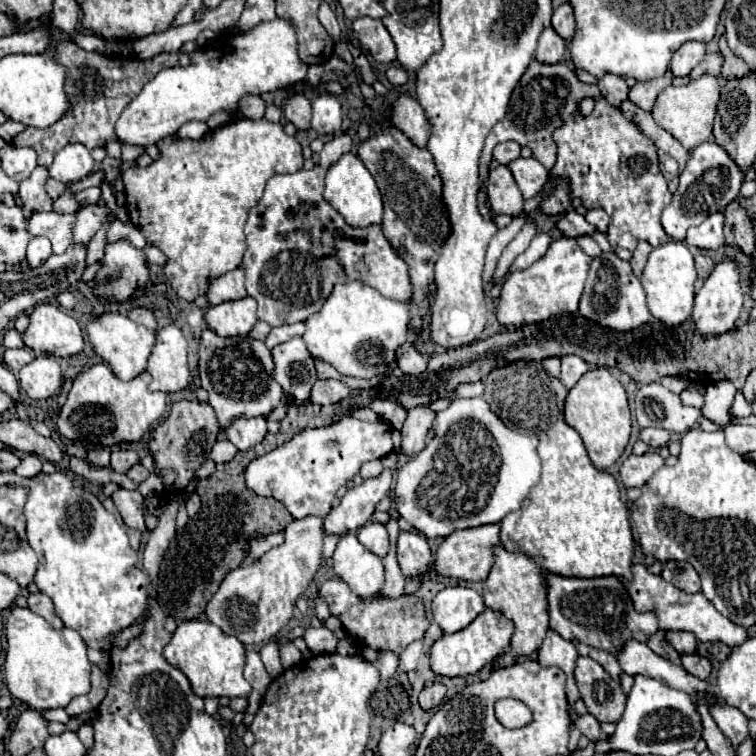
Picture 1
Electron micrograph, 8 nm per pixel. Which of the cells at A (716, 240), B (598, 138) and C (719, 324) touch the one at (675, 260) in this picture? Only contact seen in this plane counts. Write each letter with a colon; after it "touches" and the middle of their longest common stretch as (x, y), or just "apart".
A: touches (688, 245)
B: touches (662, 243)
C: touches (693, 303)

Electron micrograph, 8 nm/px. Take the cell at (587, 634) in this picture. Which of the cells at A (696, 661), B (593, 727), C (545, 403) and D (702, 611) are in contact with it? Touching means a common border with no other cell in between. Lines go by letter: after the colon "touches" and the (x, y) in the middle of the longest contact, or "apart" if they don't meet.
A: apart
B: apart
C: touches (579, 577)
D: touches (634, 607)

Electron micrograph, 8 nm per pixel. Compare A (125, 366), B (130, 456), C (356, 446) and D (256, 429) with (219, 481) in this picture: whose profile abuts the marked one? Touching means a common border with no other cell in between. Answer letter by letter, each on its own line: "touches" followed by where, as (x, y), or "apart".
A: apart
B: apart
C: touches (264, 496)
D: touches (245, 450)

